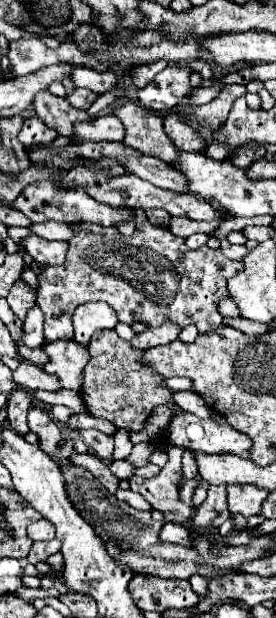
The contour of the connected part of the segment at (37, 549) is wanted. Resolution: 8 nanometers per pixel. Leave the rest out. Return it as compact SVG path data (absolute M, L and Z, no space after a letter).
M54 538L50 542L34 542L30 554L28 554L28 562L30 564L38 564L38 562L44 562L48 556L60 552L60 542Z

